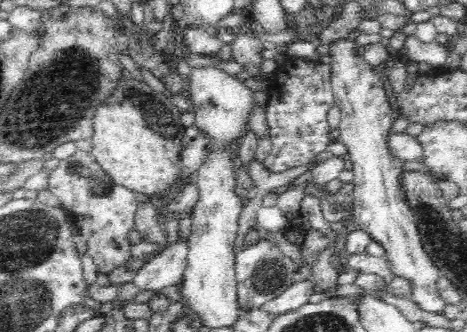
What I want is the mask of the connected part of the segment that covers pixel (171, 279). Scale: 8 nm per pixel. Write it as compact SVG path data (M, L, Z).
M179 239L147 259L147 263L137 271L132 283L140 289L151 290L151 292L179 286L187 266L189 251L187 240Z

